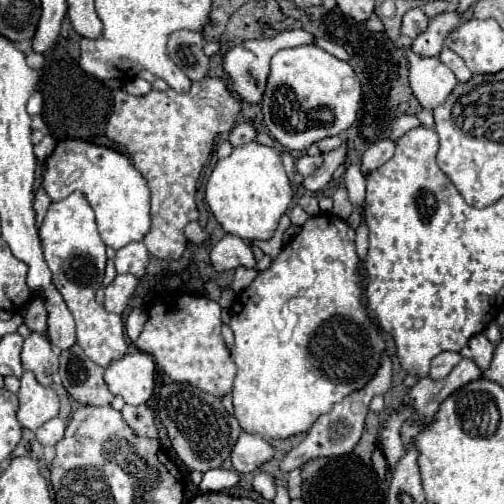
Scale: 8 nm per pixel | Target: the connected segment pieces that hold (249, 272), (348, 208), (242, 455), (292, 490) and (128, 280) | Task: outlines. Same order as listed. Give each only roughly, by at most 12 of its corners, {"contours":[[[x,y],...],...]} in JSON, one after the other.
{"contours":[[[249,267],[235,269],[233,283],[235,293],[251,285],[259,271]],[[337,187],[333,195],[333,213],[349,219],[353,205],[345,187]],[[241,433],[231,451],[235,471],[251,473],[269,461],[265,439]],[[293,469],[287,479],[291,497],[301,497],[301,471]],[[117,275],[105,287],[105,309],[123,313],[139,279]]]}

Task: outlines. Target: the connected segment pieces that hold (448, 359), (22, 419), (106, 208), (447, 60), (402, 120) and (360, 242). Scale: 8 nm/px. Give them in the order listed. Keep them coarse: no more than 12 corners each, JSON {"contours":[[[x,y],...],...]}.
{"contours":[[[443,351],[431,361],[431,379],[443,379],[461,361],[455,351]],[[25,371],[17,419],[35,431],[59,413],[59,397]],[[81,139],[47,157],[51,201],[81,191],[105,245],[149,231],[149,187],[123,153]],[[447,47],[439,59],[445,63],[457,81],[469,81],[473,73],[457,53]],[[401,115],[393,123],[391,139],[399,139],[409,129],[419,127],[415,115]],[[367,225],[357,227],[357,255],[365,261],[367,255]]]}

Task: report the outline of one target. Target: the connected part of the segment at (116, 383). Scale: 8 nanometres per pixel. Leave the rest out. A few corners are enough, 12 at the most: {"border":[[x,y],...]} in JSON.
{"border":[[133,351],[111,361],[113,395],[141,405],[153,395],[155,363]]}

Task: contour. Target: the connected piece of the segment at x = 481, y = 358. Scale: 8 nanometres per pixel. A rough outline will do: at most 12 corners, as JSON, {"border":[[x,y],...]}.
{"border":[[477,333],[461,349],[463,357],[485,371],[493,359],[495,345]]}

